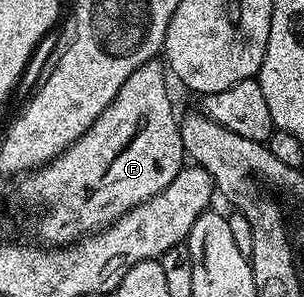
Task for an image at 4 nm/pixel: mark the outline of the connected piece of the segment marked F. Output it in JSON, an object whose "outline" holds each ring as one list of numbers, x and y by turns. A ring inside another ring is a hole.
{"outline":[[153,59,147,61,142,67,138,67,138,71,134,71,134,75,130,75,130,79,126,79,126,83,122,83,122,87,118,87,118,95,114,95,110,107,106,107,106,111,102,111,102,115,98,115,98,119,94,119,92,126,70,148,64,149,50,164,43,165,40,169,33,169,31,173,19,178,18,184,20,186,17,187,16,193,26,204,36,205,32,209,33,215,36,216,36,233,41,237,39,240,45,246,63,247,74,245,85,237,91,237,93,233,100,233,102,230,110,228,119,217,126,215,134,207,146,203,151,197,158,195,166,187,170,187,170,183,174,183,174,175,178,175,181,169,185,168,186,154,182,147,180,121,178,116,176,117,175,107,172,106,172,97,168,94,168,81,170,82,170,77,166,72,166,65,163,60]]}

